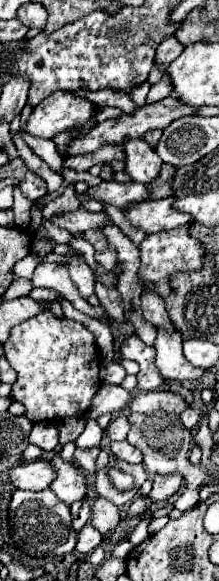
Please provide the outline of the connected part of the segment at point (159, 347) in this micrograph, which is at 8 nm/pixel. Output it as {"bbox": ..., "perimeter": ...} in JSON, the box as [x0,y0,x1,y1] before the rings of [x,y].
{"bbox":[155,331,203,381],"perimeter":[[[157,331],[157,339],[155,339],[155,351],[157,351],[157,359],[155,365],[161,371],[163,379],[177,379],[177,381],[185,381],[185,379],[199,379],[203,375],[203,369],[193,367],[183,351],[181,351],[181,335],[179,331],[175,331],[173,335],[165,333],[165,331]]]}

